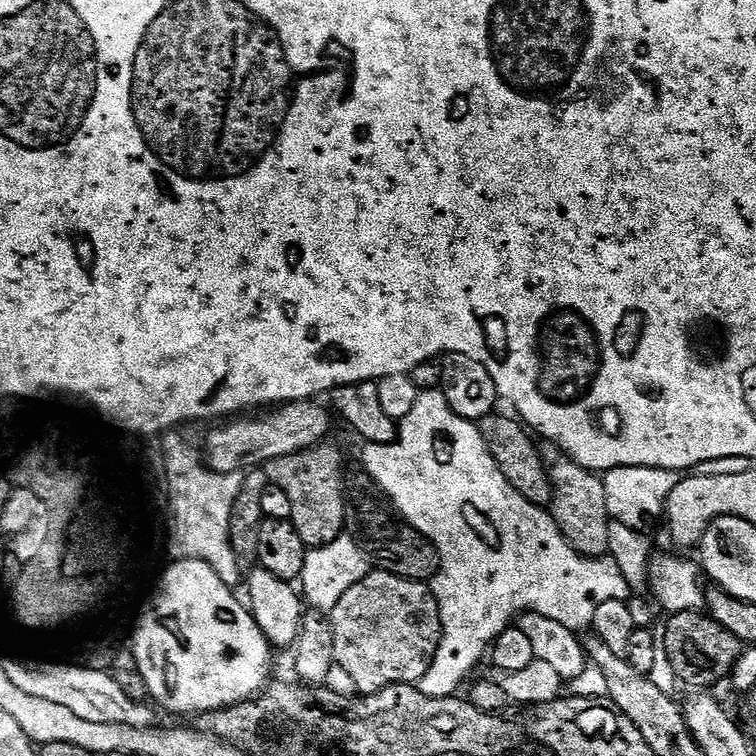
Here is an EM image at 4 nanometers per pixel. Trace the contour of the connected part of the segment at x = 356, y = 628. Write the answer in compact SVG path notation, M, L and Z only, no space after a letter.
M369 570L362 582L354 582L338 598L330 621L335 667L350 674L361 697L395 684L419 685L444 637L435 591L425 581L407 580L379 570Z

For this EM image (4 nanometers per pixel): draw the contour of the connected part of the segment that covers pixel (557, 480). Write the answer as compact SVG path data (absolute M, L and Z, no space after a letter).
M545 443L540 448L540 456L548 470L548 482L552 485L550 515L558 530L575 552L583 556L599 558L608 551L608 525L610 517L606 506L606 490L603 479L591 468L583 468L560 451L555 444Z

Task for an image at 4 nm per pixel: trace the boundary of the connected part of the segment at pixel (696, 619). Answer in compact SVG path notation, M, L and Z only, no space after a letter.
M703 611L695 612L673 612L667 617L664 624L664 640L662 636L662 656L668 659L668 664L672 667L672 672L684 684L689 684L692 690L712 690L719 680L727 681L732 675L734 666L738 662L742 645L730 630L722 630L718 622L714 622L711 616Z

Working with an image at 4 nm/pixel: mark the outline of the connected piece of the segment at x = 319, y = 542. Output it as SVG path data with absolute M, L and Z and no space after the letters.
M321 442L315 448L304 448L301 452L269 460L262 470L270 484L286 490L286 495L290 497L292 525L308 549L326 546L342 535L346 528L344 456L332 442Z

